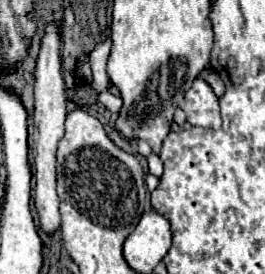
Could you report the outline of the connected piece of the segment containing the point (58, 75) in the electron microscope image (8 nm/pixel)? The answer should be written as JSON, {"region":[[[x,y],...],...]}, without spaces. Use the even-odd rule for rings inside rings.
{"region":[[[48,21],[44,27],[44,37],[40,41],[40,53],[36,59],[36,83],[34,83],[34,177],[36,177],[36,189],[34,189],[34,205],[38,211],[40,227],[48,233],[60,227],[60,213],[58,213],[58,195],[56,195],[56,151],[58,141],[64,135],[64,119],[66,119],[66,83],[62,75],[62,35],[60,35],[60,23]]]}

